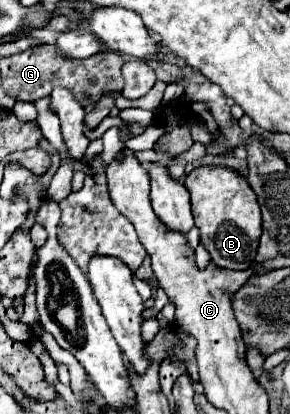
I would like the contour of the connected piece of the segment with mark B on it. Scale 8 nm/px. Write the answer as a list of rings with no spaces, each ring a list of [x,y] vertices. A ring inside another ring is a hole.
[[[201,165],[185,175],[183,185],[191,195],[191,209],[201,245],[209,251],[211,261],[225,269],[247,269],[255,261],[261,237],[261,209],[245,177],[233,169]]]

